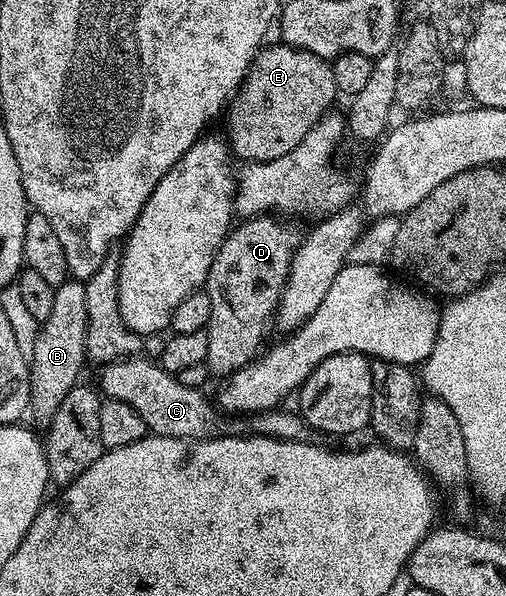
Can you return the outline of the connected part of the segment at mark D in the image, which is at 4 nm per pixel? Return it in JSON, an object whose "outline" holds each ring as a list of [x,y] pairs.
{"outline":[[[272,214],[254,216],[237,223],[222,242],[218,254],[208,271],[206,291],[210,298],[210,322],[206,329],[208,337],[208,349],[204,363],[208,365],[208,371],[213,377],[227,378],[251,364],[260,351],[260,343],[264,335],[274,324],[276,308],[280,305],[280,299],[284,288],[288,284],[290,266],[297,248],[302,241],[301,233],[296,233],[292,224],[283,224],[283,219]]]}

